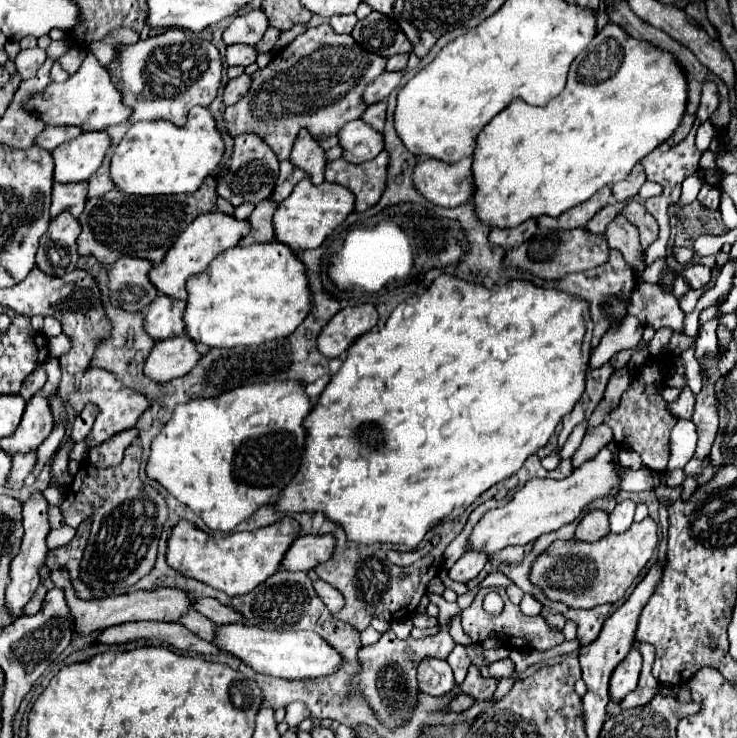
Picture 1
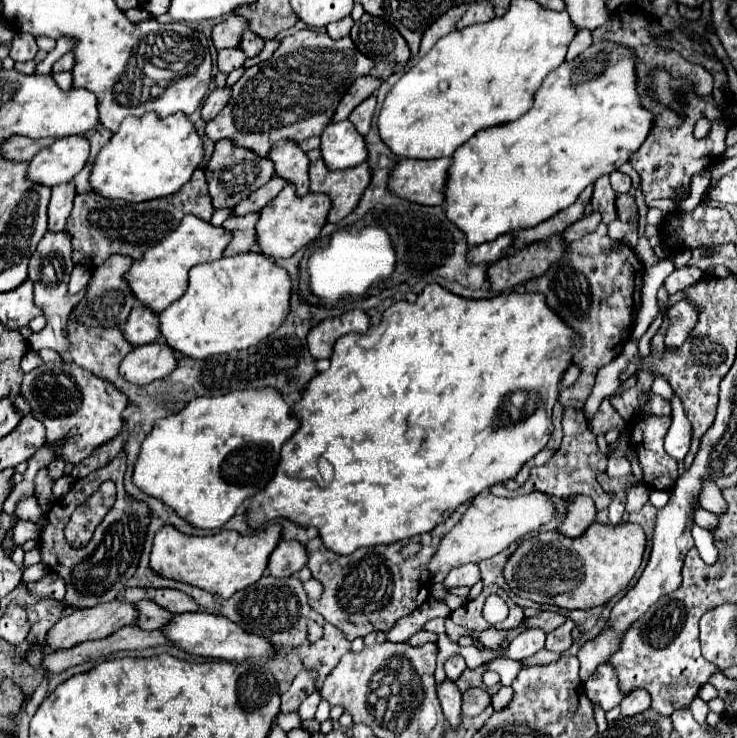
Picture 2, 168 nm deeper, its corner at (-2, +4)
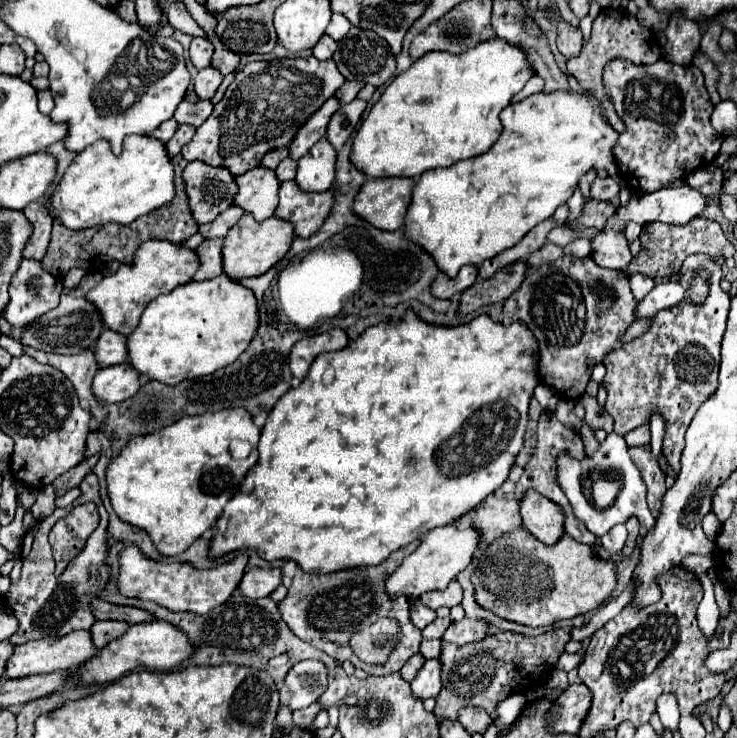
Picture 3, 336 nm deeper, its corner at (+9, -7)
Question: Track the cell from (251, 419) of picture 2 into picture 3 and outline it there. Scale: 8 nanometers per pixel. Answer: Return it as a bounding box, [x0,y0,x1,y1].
[107,408,261,556]

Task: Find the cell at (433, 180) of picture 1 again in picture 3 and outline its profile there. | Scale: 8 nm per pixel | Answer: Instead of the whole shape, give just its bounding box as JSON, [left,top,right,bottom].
[353,178,413,230]

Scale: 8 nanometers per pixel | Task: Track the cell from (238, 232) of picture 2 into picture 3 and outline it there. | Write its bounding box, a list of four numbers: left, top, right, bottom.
[193,238,223,280]

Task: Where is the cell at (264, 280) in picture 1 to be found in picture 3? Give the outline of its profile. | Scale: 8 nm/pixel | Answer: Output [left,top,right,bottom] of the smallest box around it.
[127,274,259,384]

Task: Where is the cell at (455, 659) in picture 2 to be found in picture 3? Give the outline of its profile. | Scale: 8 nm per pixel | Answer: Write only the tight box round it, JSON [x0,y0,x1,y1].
[411,658,441,700]

